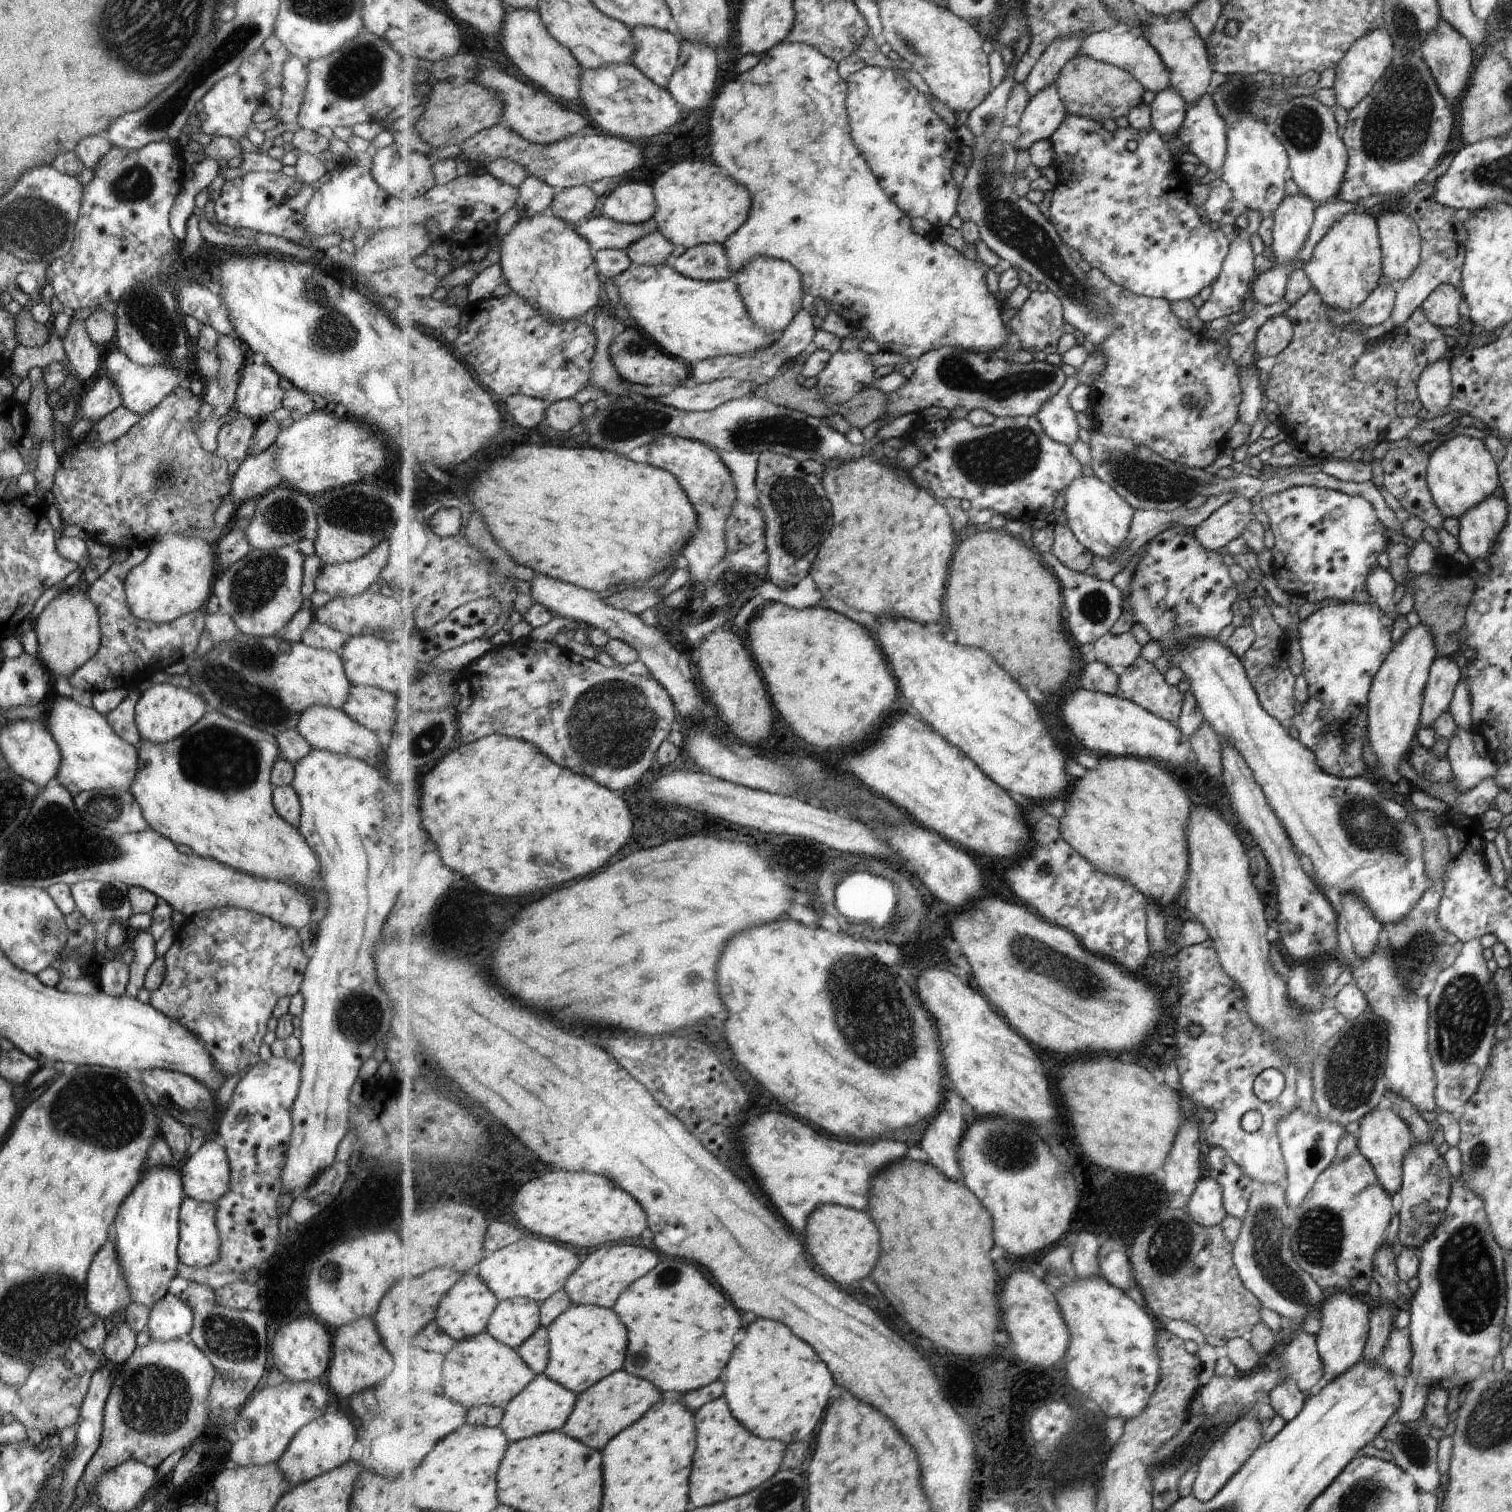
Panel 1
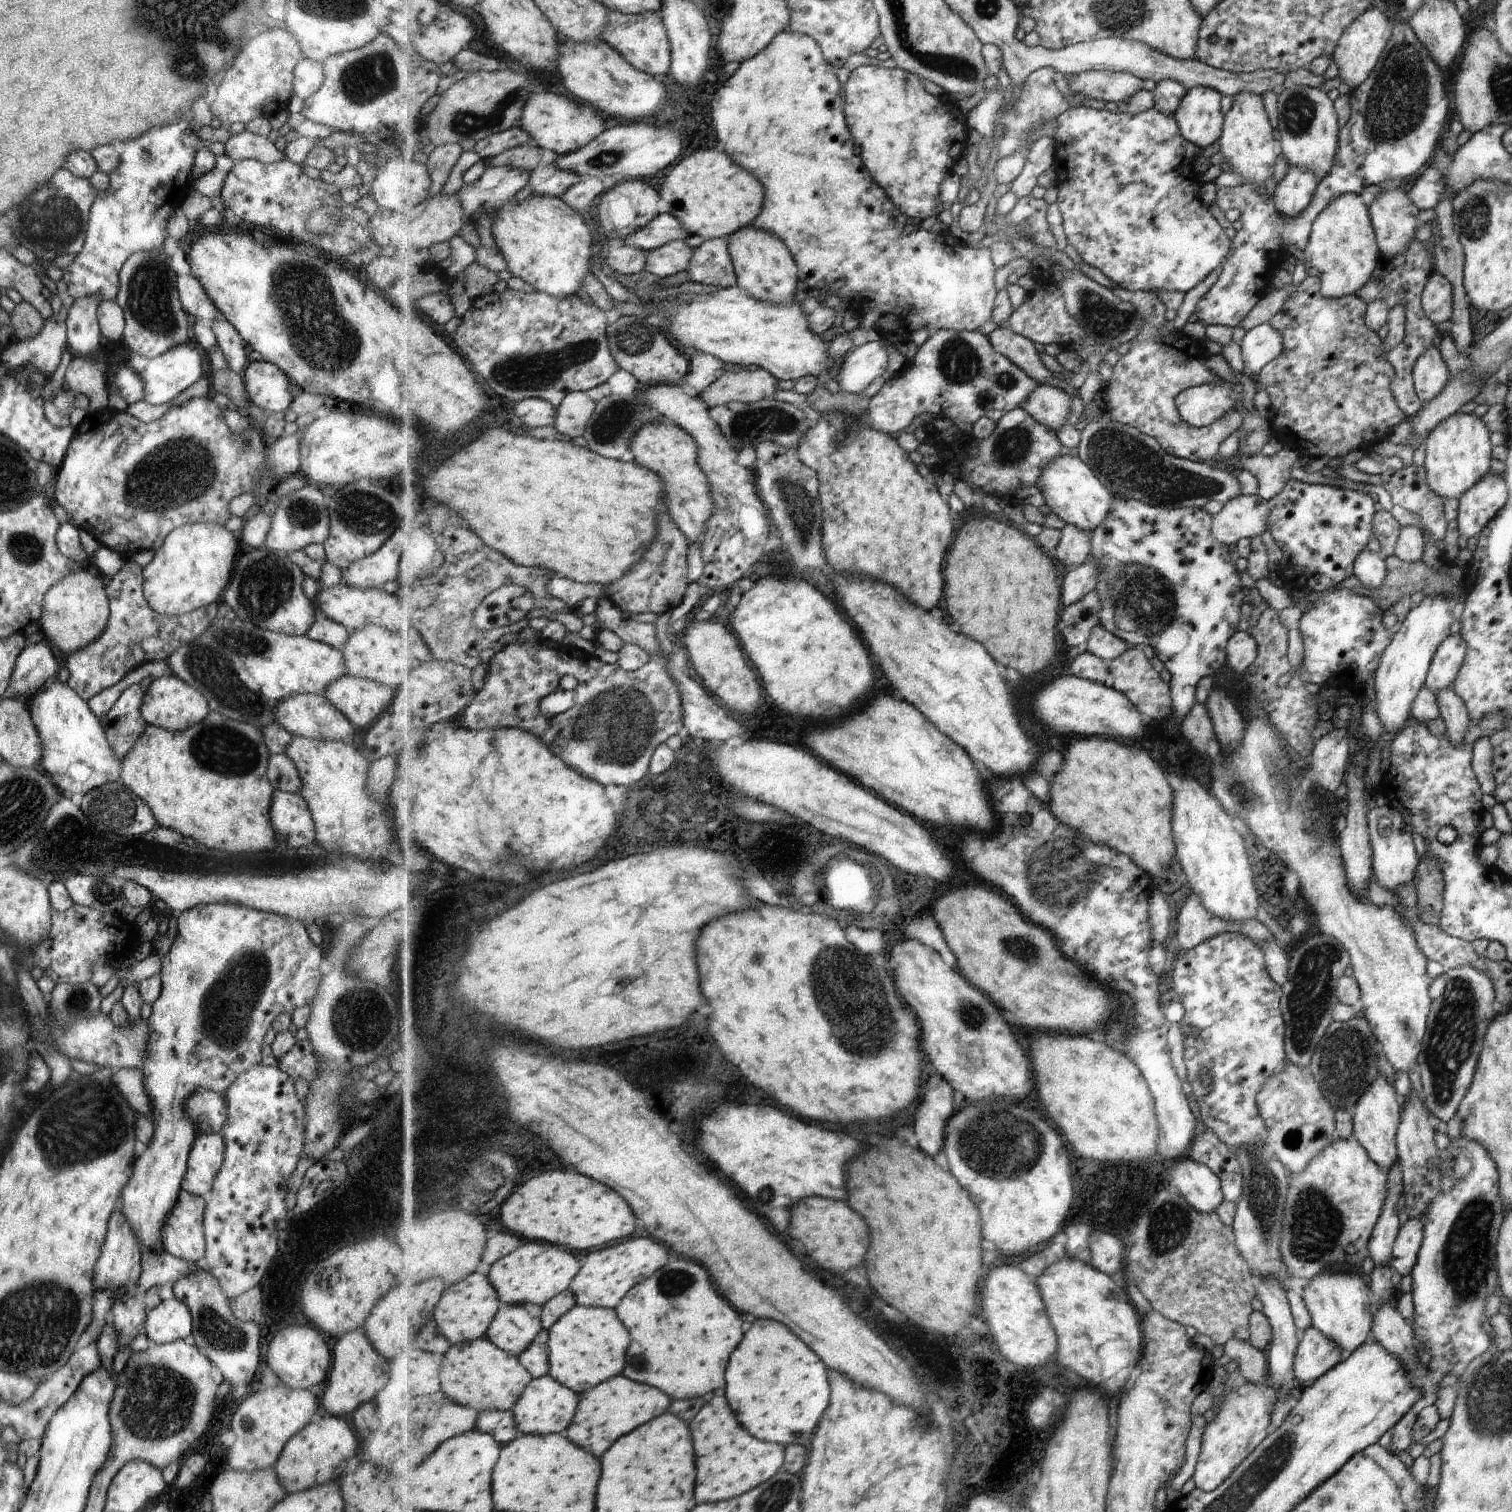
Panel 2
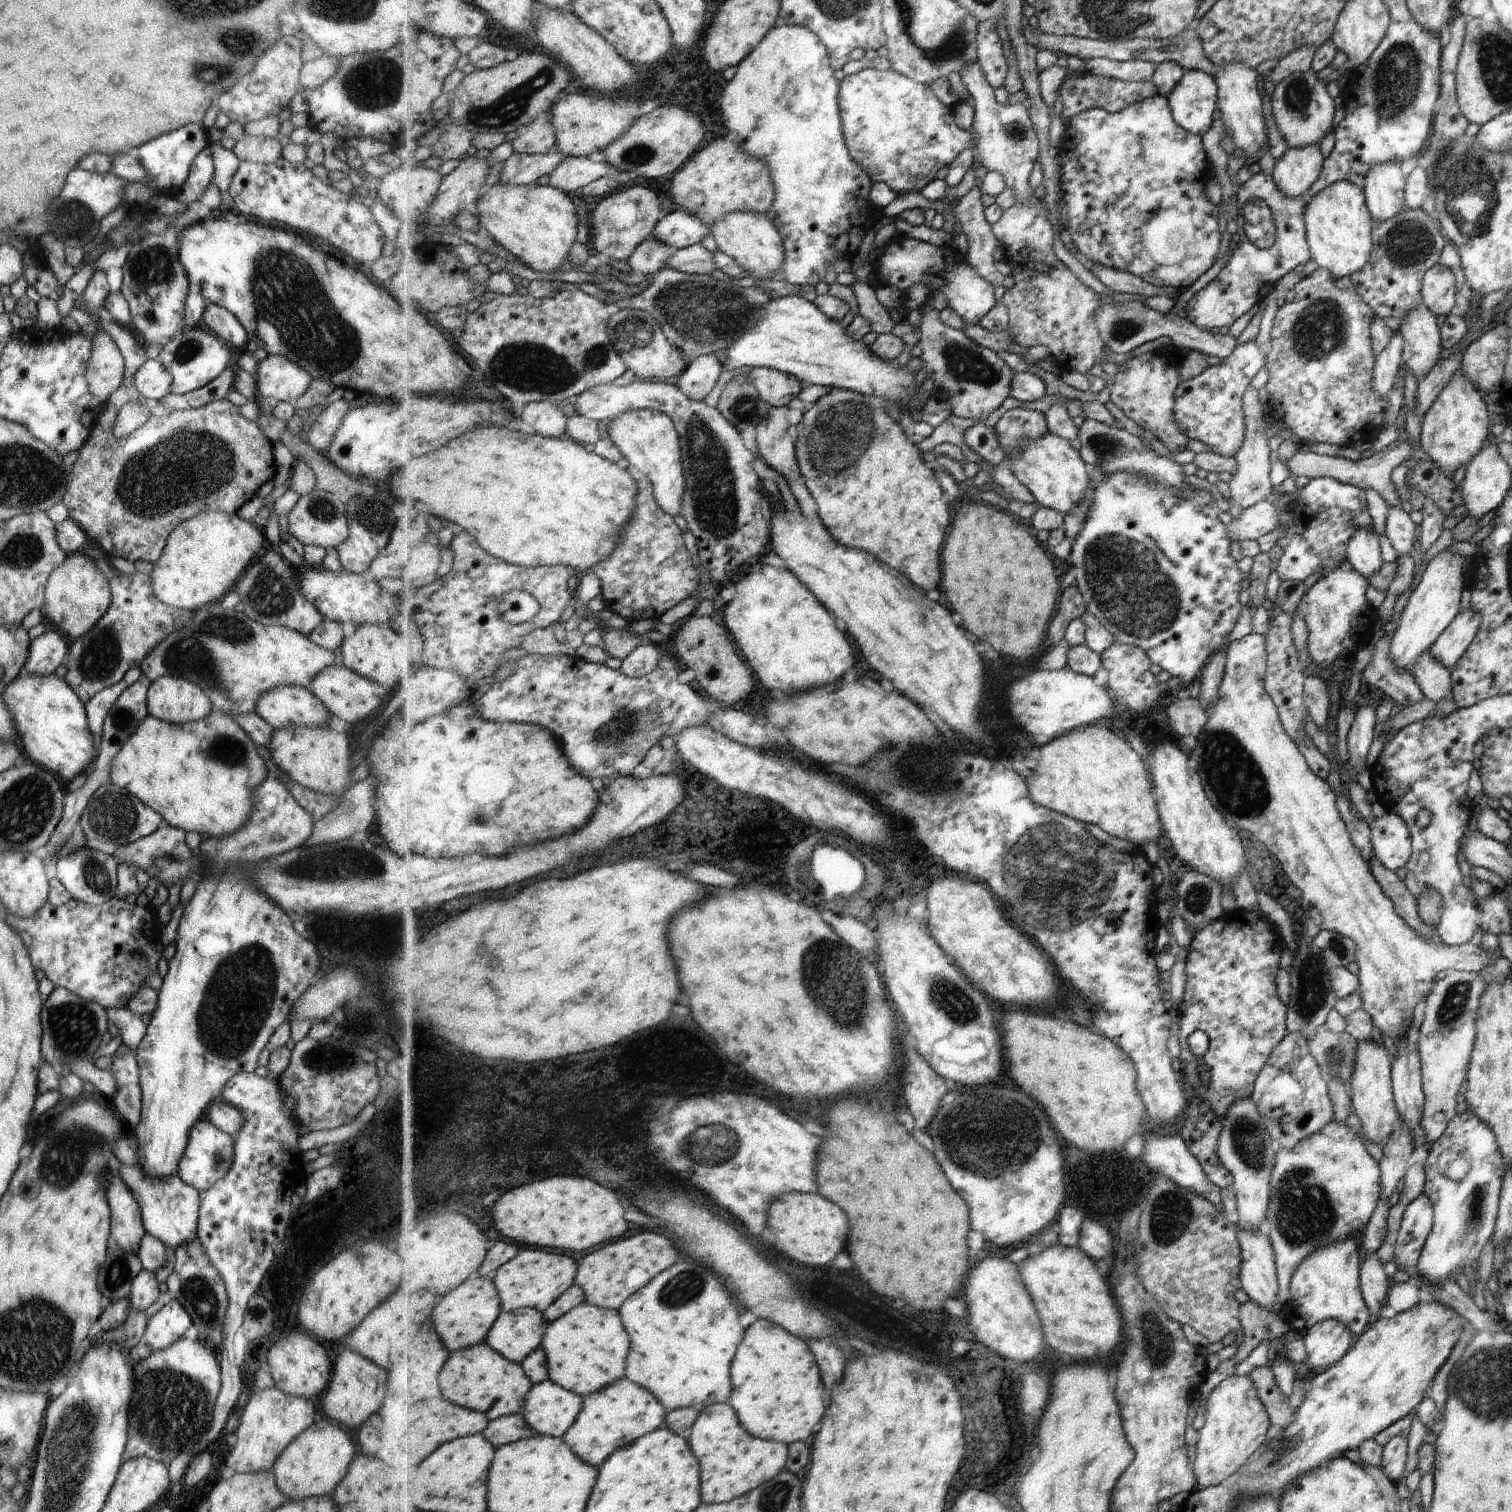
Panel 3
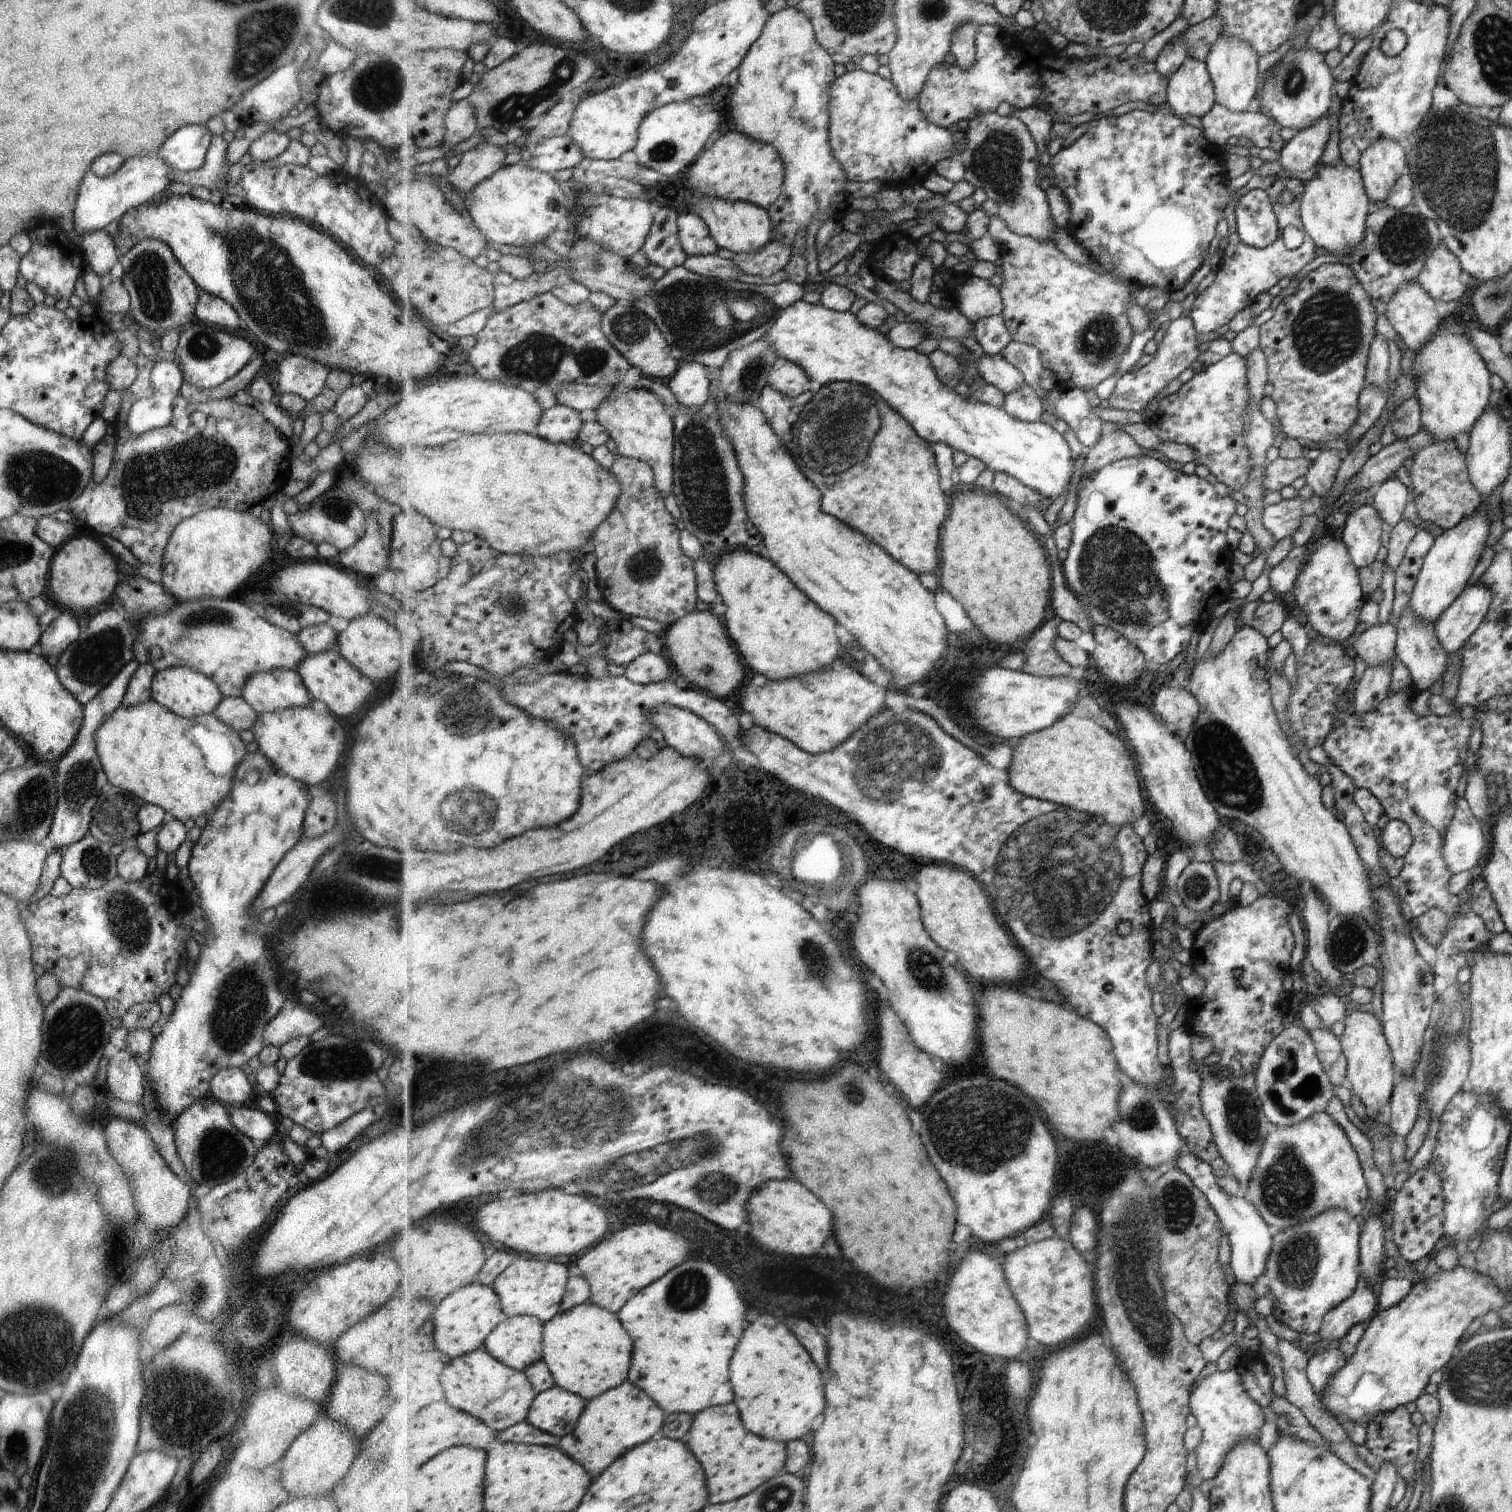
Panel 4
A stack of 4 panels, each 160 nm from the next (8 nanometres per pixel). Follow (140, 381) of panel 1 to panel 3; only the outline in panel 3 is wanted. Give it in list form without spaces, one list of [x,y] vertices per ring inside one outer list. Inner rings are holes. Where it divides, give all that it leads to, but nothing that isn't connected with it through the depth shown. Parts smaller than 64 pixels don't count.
[[[199,325],[191,329],[184,329],[171,340],[165,341],[164,350],[156,359],[167,368],[170,374],[173,374],[171,392],[183,395],[214,380],[230,365],[236,364],[238,355],[239,353],[230,347],[224,339]]]

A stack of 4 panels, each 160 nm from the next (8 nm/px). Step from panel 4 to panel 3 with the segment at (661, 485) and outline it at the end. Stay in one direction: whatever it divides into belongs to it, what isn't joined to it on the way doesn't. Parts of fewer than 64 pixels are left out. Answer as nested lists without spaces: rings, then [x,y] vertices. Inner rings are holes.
[[[660,409],[631,410],[610,420],[610,432],[632,469],[653,482],[662,508],[672,516],[683,516],[687,478],[681,436],[674,419]]]

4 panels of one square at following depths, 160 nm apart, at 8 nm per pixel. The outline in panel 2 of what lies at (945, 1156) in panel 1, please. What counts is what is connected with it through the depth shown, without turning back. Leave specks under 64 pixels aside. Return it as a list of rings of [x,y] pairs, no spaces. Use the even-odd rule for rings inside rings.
[[[940,1073],[932,1074],[925,1086],[925,1095],[916,1114],[916,1132],[920,1144],[930,1156],[938,1156],[946,1142],[946,1125],[956,1112],[954,1088]]]

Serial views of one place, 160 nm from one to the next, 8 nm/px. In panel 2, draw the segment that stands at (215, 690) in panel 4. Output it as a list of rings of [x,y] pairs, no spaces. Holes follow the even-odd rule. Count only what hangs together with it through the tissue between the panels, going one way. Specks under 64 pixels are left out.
[[[176,675],[155,678],[144,691],[141,713],[148,725],[174,732],[183,731],[198,724],[210,711],[206,697]]]

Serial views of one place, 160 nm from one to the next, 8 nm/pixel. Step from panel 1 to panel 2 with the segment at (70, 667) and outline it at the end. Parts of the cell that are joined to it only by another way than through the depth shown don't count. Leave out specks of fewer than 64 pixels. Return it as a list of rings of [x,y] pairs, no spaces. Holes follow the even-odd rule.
[[[76,569],[74,572],[66,573],[66,576],[60,577],[47,588],[37,628],[58,650],[77,651],[99,639],[104,632],[110,609],[109,596],[101,577],[85,569]]]

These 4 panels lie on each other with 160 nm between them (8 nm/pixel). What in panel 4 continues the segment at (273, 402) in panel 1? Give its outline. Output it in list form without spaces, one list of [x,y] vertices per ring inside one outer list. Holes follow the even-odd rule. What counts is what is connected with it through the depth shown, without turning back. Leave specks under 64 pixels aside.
[[[298,355],[284,358],[284,360],[278,364],[278,368],[272,370],[272,372],[268,372],[264,378],[272,384],[272,388],[275,390],[277,396],[281,396],[284,393],[292,393],[310,402],[323,391],[329,372],[330,368],[320,361]]]

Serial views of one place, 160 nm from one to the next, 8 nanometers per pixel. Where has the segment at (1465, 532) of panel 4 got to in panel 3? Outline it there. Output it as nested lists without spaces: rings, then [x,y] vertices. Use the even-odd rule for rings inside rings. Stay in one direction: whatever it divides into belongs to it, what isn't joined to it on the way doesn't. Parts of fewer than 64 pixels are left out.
[[[1445,549],[1434,556],[1426,566],[1422,580],[1412,591],[1404,607],[1390,645],[1397,667],[1410,671],[1411,666],[1431,647],[1460,612],[1460,596],[1465,589],[1465,560],[1460,553]]]

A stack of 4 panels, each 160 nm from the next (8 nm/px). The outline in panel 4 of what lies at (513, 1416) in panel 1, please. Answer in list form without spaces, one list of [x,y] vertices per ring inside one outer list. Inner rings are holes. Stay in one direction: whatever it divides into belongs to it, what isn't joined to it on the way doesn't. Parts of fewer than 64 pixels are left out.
[[[556,1386],[538,1395],[527,1421],[563,1439],[576,1432],[588,1406],[583,1396]]]

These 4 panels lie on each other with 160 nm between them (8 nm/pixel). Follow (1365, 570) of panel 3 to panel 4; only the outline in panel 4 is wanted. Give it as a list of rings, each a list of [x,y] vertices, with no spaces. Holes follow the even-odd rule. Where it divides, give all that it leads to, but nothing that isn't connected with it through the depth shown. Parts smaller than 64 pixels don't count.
[[[1362,503],[1347,516],[1343,526],[1341,539],[1353,563],[1357,568],[1369,565],[1380,550],[1380,536],[1387,530],[1386,522],[1372,505]]]

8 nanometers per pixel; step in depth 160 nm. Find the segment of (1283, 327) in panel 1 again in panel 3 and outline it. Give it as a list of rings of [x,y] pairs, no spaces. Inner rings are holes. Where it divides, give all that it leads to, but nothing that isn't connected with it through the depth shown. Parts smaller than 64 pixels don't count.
[[[1255,342],[1238,345],[1219,365],[1209,366],[1202,374],[1181,382],[1177,390],[1175,419],[1192,440],[1200,440],[1212,453],[1234,459],[1245,440],[1244,394],[1254,375],[1265,366],[1267,354],[1263,354]]]

